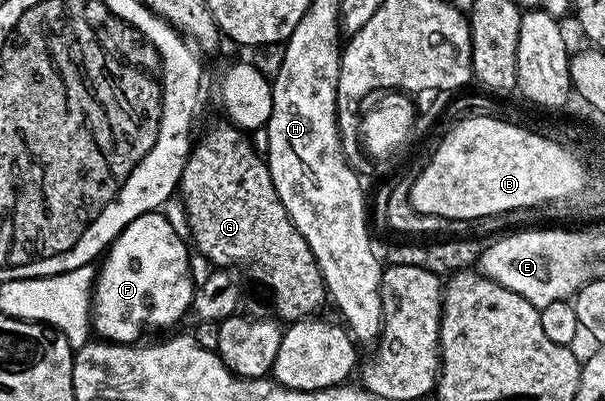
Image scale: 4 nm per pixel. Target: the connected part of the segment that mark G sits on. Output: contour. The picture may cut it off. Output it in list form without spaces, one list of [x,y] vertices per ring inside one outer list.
[[[233,124],[218,125],[206,133],[202,142],[195,144],[186,156],[184,171],[178,181],[177,192],[182,193],[180,204],[186,213],[188,237],[193,248],[203,253],[211,266],[243,267],[255,265],[258,277],[266,284],[270,292],[270,305],[274,308],[273,316],[279,322],[300,321],[319,312],[322,304],[327,304],[326,284],[322,282],[322,272],[318,269],[316,259],[300,231],[292,223],[284,203],[276,195],[270,169],[266,158],[255,149],[251,138]]]

